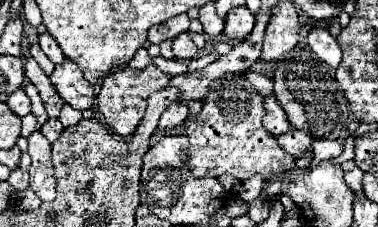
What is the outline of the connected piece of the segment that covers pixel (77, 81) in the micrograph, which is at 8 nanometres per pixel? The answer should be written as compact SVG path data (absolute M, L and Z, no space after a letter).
M66 58L62 64L58 64L54 68L54 72L50 74L50 82L56 88L56 92L60 94L60 98L66 104L70 104L72 108L86 110L92 106L94 88L92 88L92 84L88 84L84 80L76 62Z

